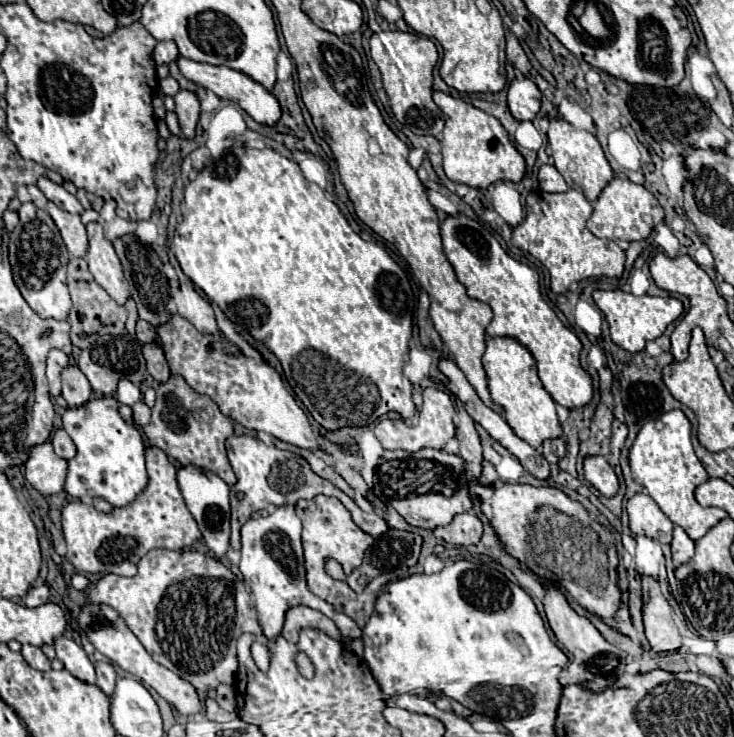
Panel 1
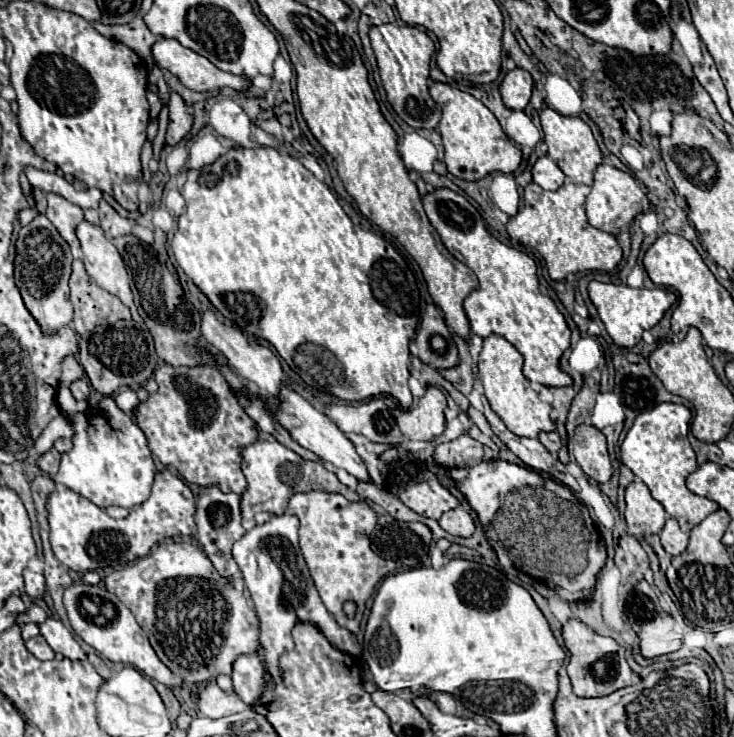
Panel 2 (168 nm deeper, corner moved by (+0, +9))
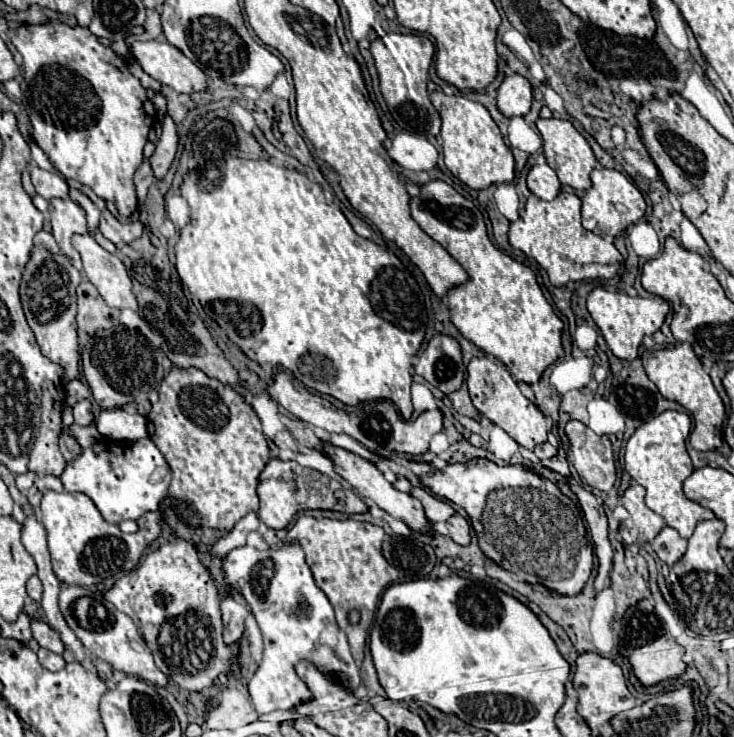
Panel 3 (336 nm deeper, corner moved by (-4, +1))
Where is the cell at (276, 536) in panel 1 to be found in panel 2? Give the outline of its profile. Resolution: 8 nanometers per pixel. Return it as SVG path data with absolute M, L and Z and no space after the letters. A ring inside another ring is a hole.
M288 514L272 516L270 522L262 526L254 526L240 540L234 542L232 556L236 564L240 566L244 584L250 592L256 614L260 618L260 638L258 638L256 652L252 656L238 658L232 670L234 692L248 706L252 706L264 694L266 688L274 688L280 682L282 670L278 666L278 658L282 652L292 650L290 630L296 626L296 622L310 622L328 638L332 646L336 646L338 650L350 656L360 656L360 646L356 644L356 636L336 624L334 616L326 610L326 606L322 604L316 592L308 566L298 548L298 518L296 516L288 516ZM266 674L270 676L270 682L266 682L264 678Z

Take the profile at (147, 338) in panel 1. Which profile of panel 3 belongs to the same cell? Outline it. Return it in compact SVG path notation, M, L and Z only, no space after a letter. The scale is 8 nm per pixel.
M76 234L72 246L82 256L86 278L96 286L108 306L118 310L139 310L132 294L132 280L116 254L104 250L90 234Z

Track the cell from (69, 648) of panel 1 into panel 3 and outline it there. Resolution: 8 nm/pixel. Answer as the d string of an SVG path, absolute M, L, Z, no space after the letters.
M32 620L32 636L36 638L36 642L42 648L46 648L46 650L50 650L54 654L62 656L64 650L66 650L60 634L54 628L50 628L46 622L42 622L42 620Z

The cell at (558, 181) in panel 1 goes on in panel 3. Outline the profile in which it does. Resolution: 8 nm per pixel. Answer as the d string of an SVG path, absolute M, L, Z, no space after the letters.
M548 164L532 166L526 184L528 184L530 192L542 200L554 200L558 196L558 192L562 190L562 184L560 184L556 172Z

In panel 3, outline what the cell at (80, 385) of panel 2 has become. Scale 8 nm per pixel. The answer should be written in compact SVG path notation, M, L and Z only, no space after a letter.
M80 400L80 402L76 402L72 410L74 410L74 422L76 422L76 424L80 424L80 426L92 424L94 414L92 414L92 404L90 404L90 400Z

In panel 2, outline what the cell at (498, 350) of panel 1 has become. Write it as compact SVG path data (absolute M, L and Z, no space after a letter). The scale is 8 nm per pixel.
M488 336L484 340L480 358L478 358L478 378L484 386L484 396L490 402L492 410L502 418L506 428L516 436L536 438L538 432L552 432L554 422L550 420L550 404L544 404L538 394L530 388L530 382L522 374L522 354L502 336Z

